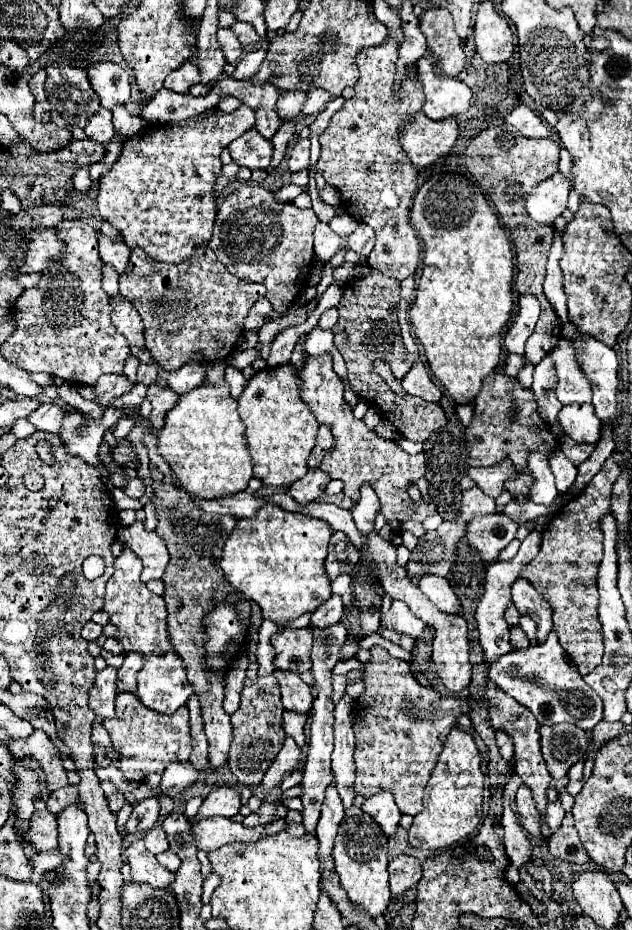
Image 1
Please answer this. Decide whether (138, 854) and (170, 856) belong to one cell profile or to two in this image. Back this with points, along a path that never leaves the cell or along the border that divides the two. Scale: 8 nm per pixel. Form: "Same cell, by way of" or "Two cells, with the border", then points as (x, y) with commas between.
Two cells, with the border (156, 855), (157, 860), (165, 868), (167, 868), (167, 870), (170, 870), (174, 873)

